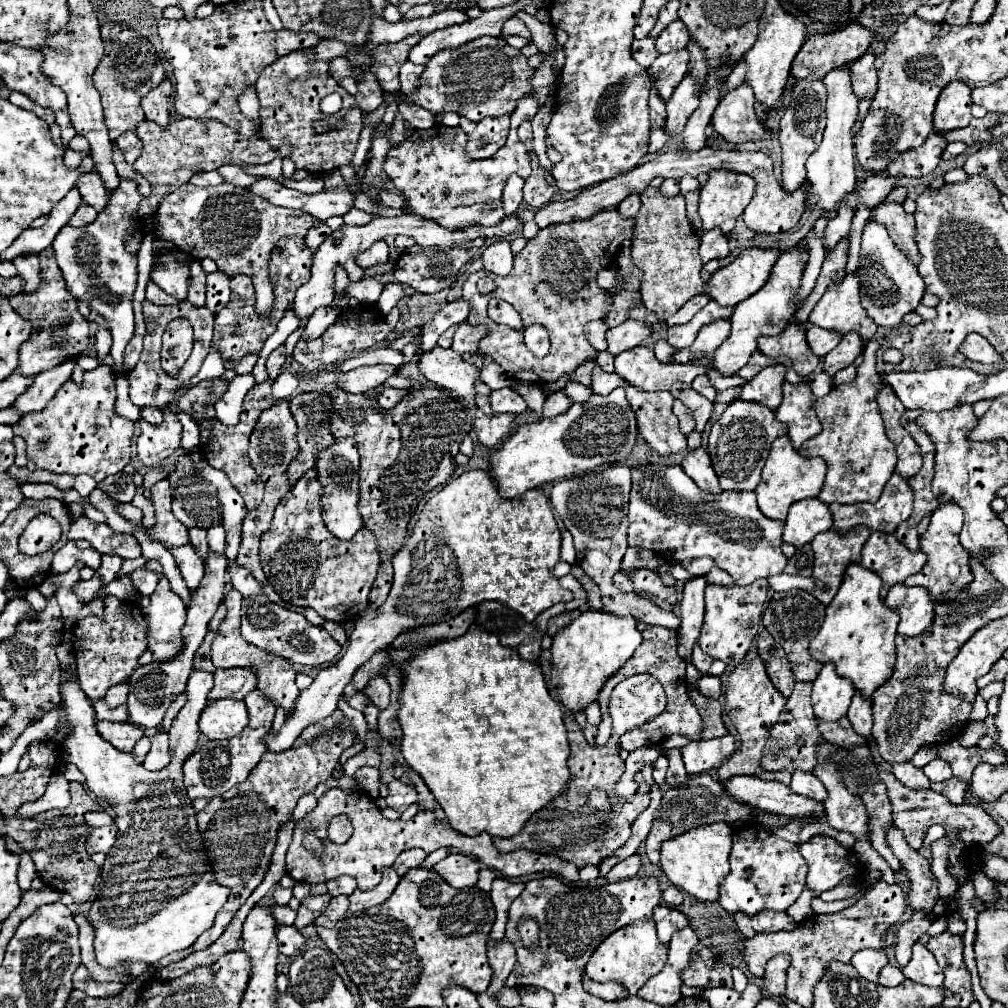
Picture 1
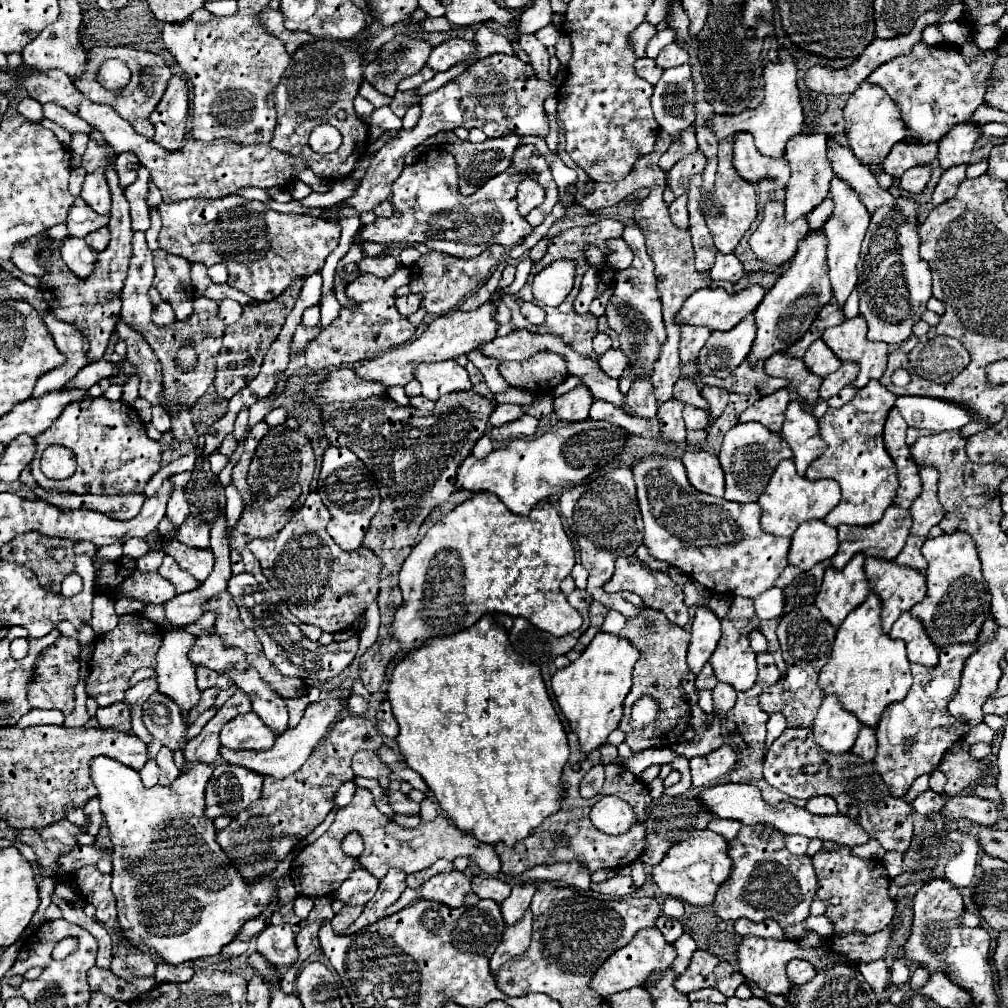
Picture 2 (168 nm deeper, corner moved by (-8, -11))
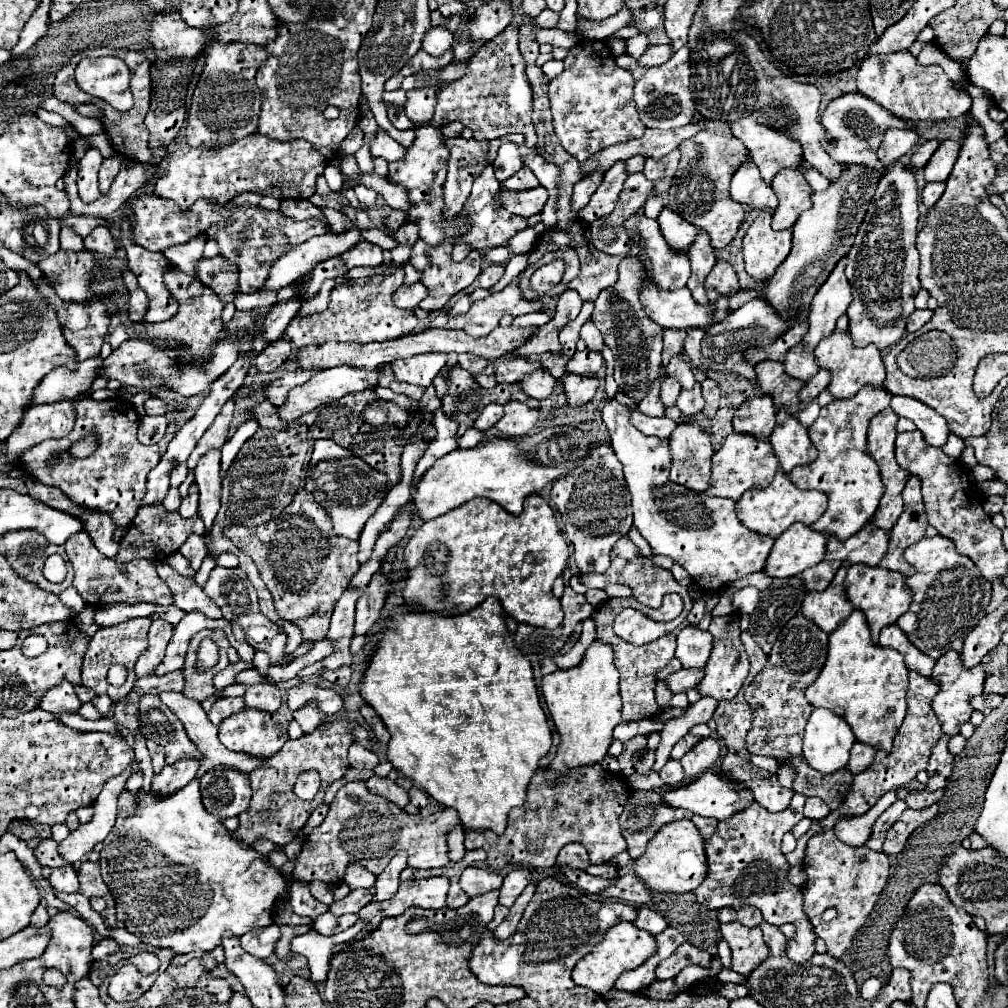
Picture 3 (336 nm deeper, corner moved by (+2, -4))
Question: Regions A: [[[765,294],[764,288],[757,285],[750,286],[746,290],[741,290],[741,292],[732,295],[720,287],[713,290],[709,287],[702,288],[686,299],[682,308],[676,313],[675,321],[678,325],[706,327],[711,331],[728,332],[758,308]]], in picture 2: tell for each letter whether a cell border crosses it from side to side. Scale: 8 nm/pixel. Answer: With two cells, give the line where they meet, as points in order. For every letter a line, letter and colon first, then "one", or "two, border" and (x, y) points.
A: one

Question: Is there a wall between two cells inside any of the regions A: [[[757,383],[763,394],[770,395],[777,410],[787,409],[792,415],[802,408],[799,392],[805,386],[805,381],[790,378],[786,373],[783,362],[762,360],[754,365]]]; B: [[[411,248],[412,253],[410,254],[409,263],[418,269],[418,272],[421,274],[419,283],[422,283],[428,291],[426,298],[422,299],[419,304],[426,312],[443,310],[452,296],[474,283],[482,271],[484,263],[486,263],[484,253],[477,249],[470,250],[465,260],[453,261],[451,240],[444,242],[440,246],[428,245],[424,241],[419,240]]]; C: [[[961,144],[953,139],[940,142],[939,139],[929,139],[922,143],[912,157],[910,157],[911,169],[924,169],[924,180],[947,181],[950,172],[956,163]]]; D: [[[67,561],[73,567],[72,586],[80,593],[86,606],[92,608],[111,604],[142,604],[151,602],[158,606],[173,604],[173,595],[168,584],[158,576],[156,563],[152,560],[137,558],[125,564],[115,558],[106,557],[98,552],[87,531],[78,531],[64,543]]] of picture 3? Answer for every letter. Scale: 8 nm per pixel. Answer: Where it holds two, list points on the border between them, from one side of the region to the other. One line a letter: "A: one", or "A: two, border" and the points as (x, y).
A: one
B: one
C: two, border (940, 142), (931, 155), (923, 168)
D: one

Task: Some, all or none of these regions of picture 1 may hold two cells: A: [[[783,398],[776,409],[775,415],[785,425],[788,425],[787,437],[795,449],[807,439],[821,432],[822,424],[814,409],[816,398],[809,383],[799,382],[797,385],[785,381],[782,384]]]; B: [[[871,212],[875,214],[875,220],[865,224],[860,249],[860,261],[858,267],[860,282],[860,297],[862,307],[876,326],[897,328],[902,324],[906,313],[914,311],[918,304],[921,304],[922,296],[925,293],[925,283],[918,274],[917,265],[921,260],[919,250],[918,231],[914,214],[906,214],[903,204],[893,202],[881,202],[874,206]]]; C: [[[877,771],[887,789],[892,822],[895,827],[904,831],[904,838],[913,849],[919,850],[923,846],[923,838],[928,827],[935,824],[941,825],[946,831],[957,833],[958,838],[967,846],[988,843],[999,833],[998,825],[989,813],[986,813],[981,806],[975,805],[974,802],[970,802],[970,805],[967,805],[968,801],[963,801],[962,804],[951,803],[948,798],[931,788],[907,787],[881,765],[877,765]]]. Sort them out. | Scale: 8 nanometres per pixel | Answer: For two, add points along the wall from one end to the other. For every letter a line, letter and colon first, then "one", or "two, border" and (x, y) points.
A: one
B: two, border (875, 219), (887, 231), (889, 237), (902, 251), (903, 255), (916, 266)
C: one

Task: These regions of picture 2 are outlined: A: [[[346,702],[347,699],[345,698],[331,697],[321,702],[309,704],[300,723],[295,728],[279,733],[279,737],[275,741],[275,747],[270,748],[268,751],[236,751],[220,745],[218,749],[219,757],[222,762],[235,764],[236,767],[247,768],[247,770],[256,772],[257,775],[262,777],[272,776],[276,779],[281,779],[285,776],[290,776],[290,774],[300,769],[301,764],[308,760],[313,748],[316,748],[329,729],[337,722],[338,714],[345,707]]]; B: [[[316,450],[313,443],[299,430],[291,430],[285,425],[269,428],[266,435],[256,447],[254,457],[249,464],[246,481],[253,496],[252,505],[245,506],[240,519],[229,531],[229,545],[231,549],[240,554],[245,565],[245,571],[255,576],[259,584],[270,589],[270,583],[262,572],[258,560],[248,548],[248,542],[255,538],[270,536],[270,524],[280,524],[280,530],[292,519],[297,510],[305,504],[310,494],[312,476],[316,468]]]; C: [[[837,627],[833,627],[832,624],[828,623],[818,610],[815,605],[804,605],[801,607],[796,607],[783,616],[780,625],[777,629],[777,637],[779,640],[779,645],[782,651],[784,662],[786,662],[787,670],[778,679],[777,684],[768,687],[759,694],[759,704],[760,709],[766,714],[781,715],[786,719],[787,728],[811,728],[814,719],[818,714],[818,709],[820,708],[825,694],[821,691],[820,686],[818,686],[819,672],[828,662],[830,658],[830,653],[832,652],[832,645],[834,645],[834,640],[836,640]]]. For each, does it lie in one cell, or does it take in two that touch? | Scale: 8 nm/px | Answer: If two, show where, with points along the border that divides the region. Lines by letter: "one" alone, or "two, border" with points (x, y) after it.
A: one
B: one
C: one

